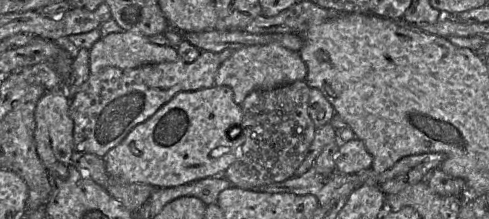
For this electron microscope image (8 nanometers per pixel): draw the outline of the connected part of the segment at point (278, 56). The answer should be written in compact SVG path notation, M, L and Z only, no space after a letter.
M278 43L253 45L239 48L219 67L215 85L229 86L234 93L234 101L241 105L247 95L257 89L271 89L296 80L305 80L307 65L298 51L288 49Z

